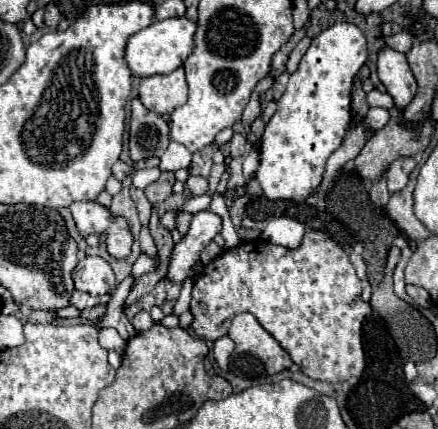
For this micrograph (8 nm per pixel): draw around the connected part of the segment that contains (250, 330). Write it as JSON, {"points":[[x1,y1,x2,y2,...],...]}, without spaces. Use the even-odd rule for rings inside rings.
{"points":[[241,313,233,319,231,329,229,329,229,337,235,341,235,351,229,361,229,371,235,373,237,377,263,379,263,377,279,373,283,369,289,369,293,365,289,355,281,349,281,345,259,325,259,321,251,313]]}

